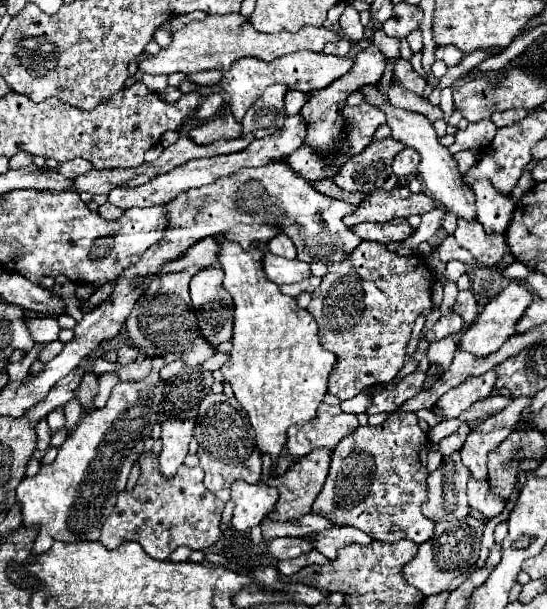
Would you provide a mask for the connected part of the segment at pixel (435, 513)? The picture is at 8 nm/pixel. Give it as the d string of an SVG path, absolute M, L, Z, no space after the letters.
M459 452L455 456L443 458L439 468L427 478L427 502L423 504L423 514L433 522L465 520L471 514L467 504L467 482L469 470L461 464Z

